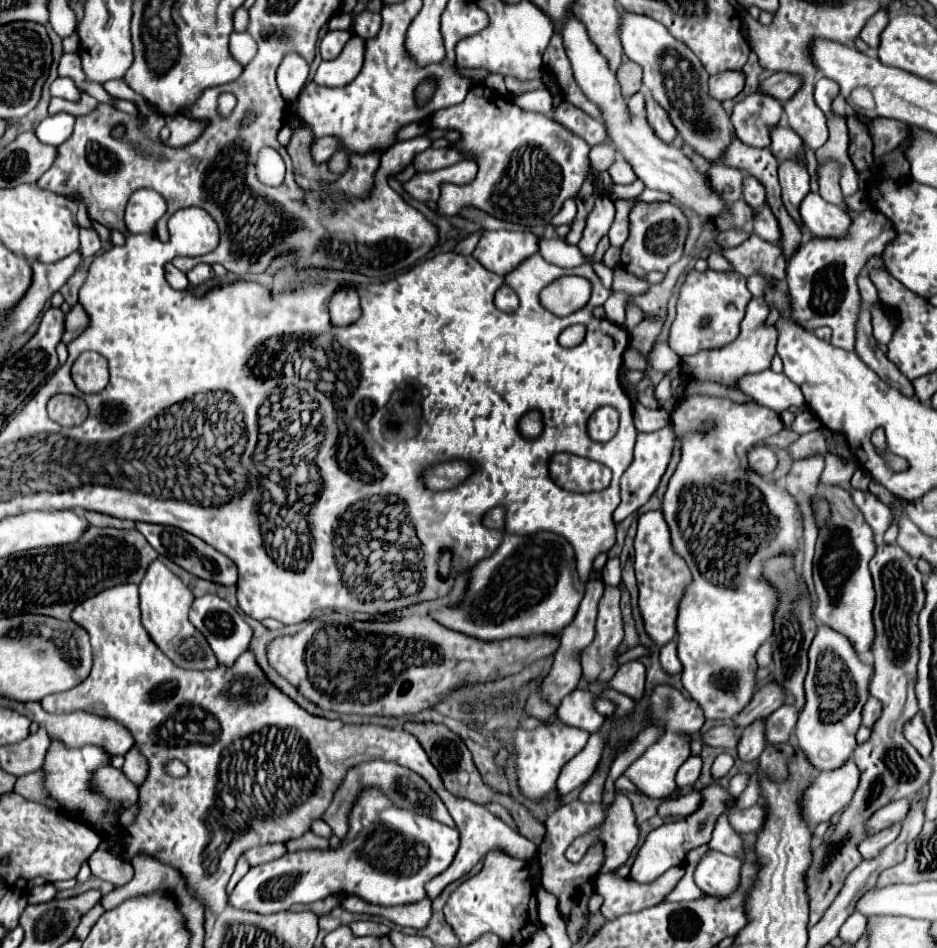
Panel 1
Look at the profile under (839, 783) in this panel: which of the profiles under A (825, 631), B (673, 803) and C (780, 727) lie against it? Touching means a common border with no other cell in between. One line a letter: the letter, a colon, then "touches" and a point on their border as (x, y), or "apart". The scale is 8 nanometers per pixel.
A: touches (834, 768)
B: apart
C: apart

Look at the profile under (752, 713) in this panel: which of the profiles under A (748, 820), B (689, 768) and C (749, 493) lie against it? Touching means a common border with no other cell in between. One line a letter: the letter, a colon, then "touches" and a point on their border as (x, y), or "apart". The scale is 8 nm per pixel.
A: apart
B: apart
C: touches (744, 706)

